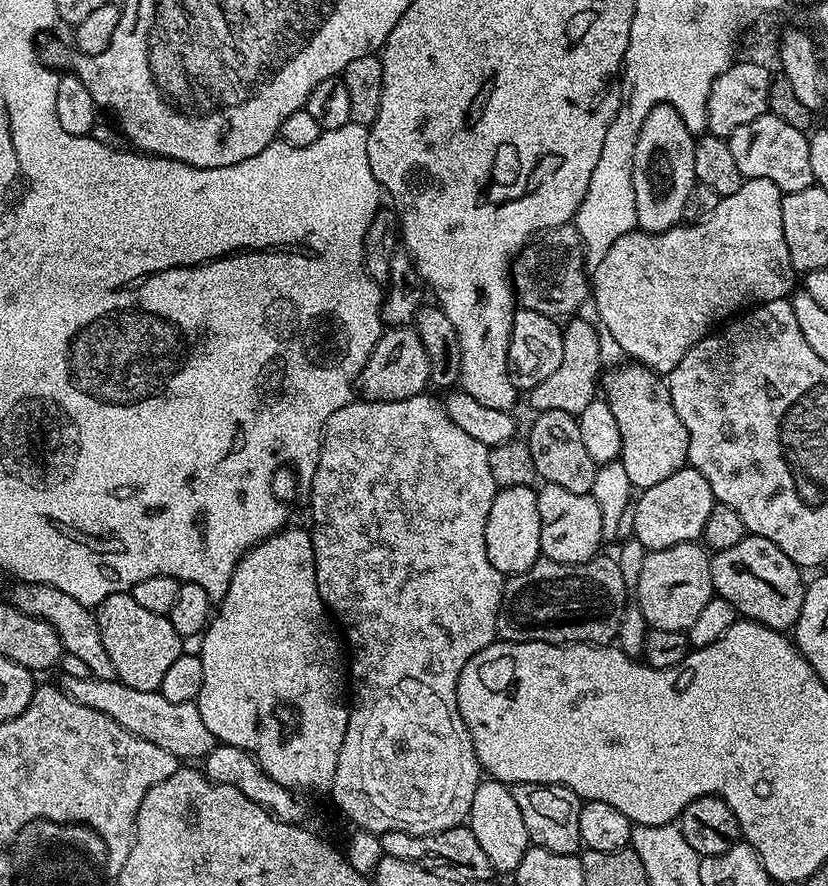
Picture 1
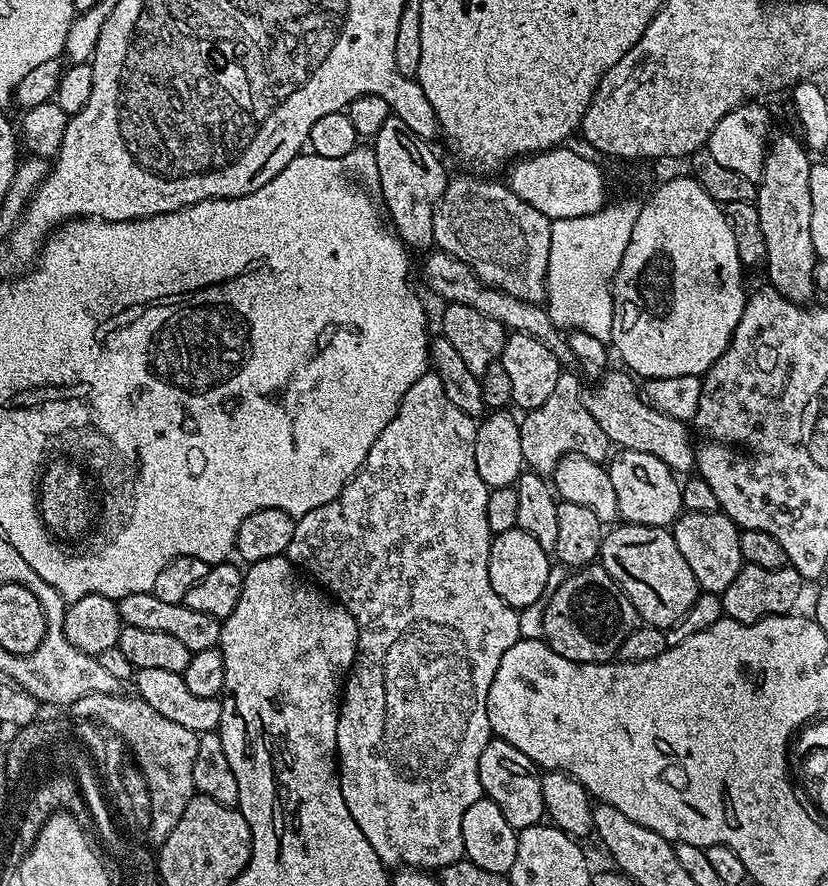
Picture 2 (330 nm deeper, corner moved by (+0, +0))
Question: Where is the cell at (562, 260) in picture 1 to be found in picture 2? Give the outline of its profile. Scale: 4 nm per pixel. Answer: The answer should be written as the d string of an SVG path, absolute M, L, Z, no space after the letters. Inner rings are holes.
M476 176L449 179L442 198L434 210L435 247L441 252L464 262L489 288L497 288L522 302L543 305L548 294L548 263L552 245L552 221L538 214L534 206L522 202L507 183L495 184L492 180L479 180Z

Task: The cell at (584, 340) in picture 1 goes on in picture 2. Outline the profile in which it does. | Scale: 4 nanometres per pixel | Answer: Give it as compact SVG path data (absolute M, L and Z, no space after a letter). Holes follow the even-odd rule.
M572 370L561 371L558 382L554 386L554 394L542 402L542 406L525 411L519 421L522 434L522 458L531 471L551 474L558 461L566 454L582 454L582 458L599 460L609 459L610 445L606 434L602 434L602 426L594 422L594 414L586 406L585 389L580 389L581 377Z

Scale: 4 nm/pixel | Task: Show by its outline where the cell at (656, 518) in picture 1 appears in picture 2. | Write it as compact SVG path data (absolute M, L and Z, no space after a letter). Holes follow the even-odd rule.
M719 510L685 511L676 517L676 523L671 525L670 531L674 542L678 542L678 550L682 550L682 558L686 558L690 570L694 570L696 583L703 591L722 593L730 582L734 582L734 578L738 578L740 569L745 565L740 549L741 529L729 516Z

